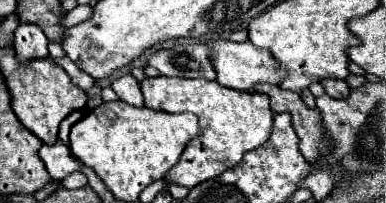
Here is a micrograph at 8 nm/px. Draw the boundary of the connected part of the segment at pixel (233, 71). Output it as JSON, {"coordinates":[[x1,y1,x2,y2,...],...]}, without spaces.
{"coordinates":[[213,41,209,43,211,49,215,51,213,55,213,65,217,71,217,81,223,87,231,87,237,91,249,91,253,85,257,83,271,83,271,85,279,85,283,81,283,77,287,75,285,69,275,61,275,57,271,57,271,51,267,49,259,49,255,45,247,43,233,43,233,41]]}

